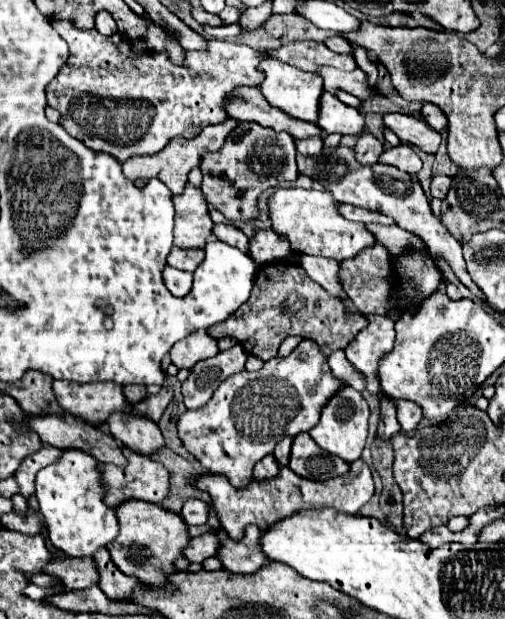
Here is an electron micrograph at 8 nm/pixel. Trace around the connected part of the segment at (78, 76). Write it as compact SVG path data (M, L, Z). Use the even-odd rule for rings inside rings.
M54 19L52 27L60 33L60 37L68 43L70 57L64 63L64 67L58 71L58 75L46 85L46 99L48 105L60 111L60 125L78 141L82 141L88 149L104 151L108 155L114 155L122 163L132 155L154 155L166 147L166 143L174 137L192 139L200 133L206 125L222 123L226 119L224 101L230 91L236 91L238 87L258 87L262 81L262 73L258 73L258 63L262 57L278 57L282 61L294 63L298 69L304 71L316 71L318 67L336 67L342 71L354 71L358 65L352 55L348 53L334 53L324 43L316 41L298 41L298 43L286 43L266 55L250 49L248 45L238 45L234 41L208 41L208 51L190 51L186 53L186 65L174 67L166 55L154 55L146 53L140 59L128 59L128 41L120 39L112 41L112 37L100 35L96 29L80 31L74 27L72 21Z

